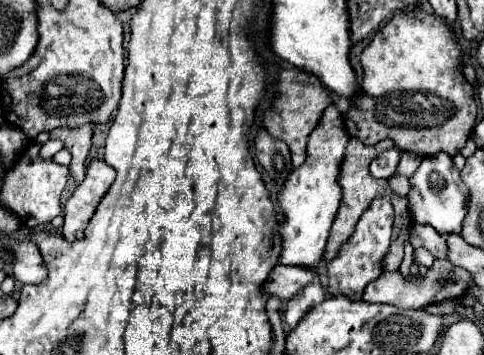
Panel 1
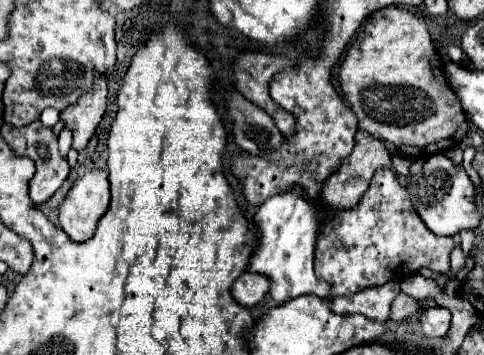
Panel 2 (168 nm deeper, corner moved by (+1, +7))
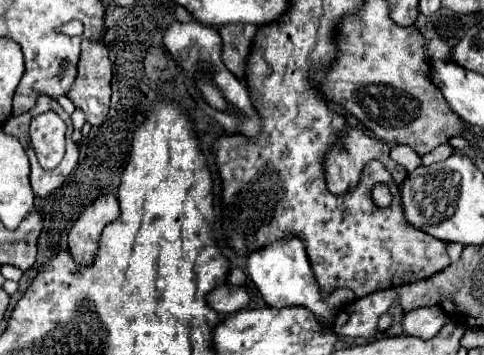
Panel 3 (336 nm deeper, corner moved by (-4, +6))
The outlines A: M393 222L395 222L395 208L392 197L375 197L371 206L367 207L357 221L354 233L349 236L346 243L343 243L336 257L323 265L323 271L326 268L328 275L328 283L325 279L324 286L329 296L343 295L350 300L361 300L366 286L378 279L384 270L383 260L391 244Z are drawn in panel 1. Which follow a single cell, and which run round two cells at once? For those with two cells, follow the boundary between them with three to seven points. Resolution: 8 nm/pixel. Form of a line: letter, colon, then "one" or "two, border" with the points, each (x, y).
A: one

